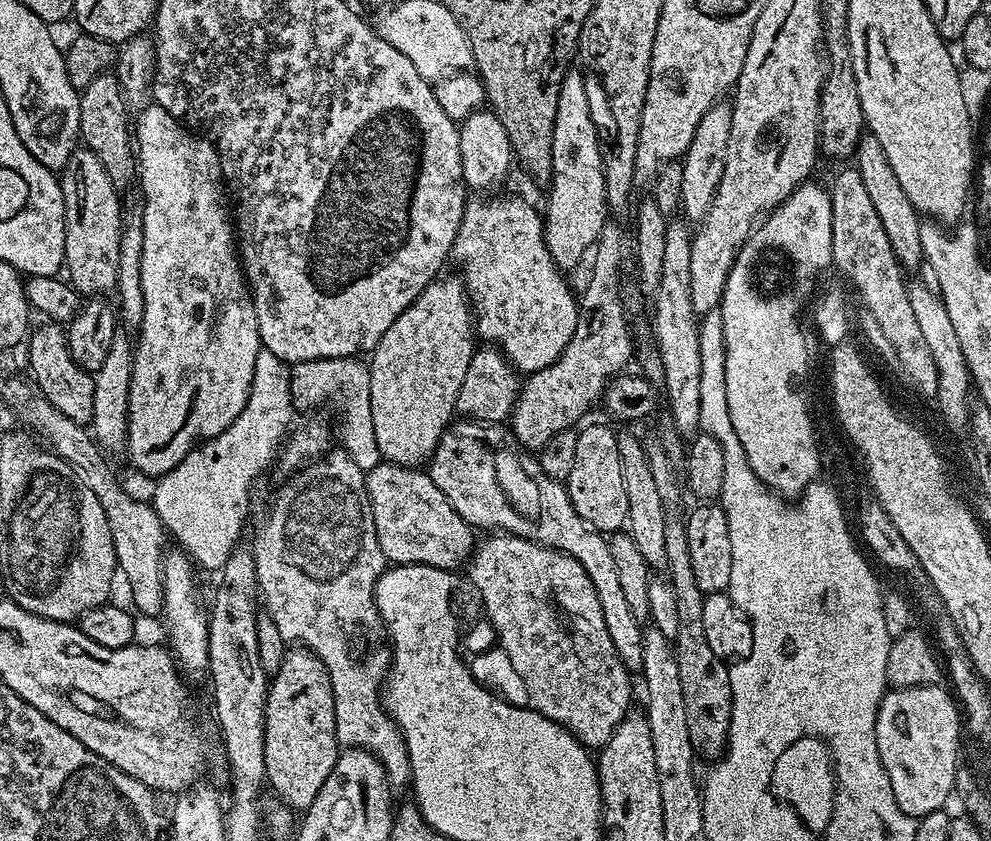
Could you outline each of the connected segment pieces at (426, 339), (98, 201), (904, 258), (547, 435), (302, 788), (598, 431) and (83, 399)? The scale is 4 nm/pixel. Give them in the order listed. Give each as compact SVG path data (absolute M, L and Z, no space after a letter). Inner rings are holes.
M455 275L446 276L436 278L424 287L420 297L394 318L394 326L382 334L378 346L370 353L372 364L368 368L368 377L374 439L378 441L381 457L389 464L420 466L432 459L432 451L457 415L458 390L462 390L470 358L478 348L472 306L464 282Z
M77 146L66 166L59 173L60 189L64 199L64 229L66 250L64 267L67 279L84 298L100 298L111 293L118 278L120 231L124 225L121 193L110 182L110 174L90 149ZM68 272L68 273L67 273Z
M871 134L861 136L854 163L856 163L854 171L862 178L862 186L866 186L870 203L874 206L878 218L882 218L882 230L886 230L886 238L890 238L890 246L901 269L918 269L925 261L920 229L922 217L910 202L910 198L906 198L906 190L902 190L901 184L898 183L894 169L890 167L890 162L886 158L886 150L882 150L882 142L878 142L878 138L874 138Z
M612 223L604 225L591 257L592 273L588 276L588 285L578 296L580 313L574 338L549 368L533 372L523 381L516 397L510 431L516 441L529 450L544 448L554 434L567 432L579 425L585 419L583 416L595 406L596 399L599 401L605 395L605 389L613 379L628 368L628 359L631 356L633 359L632 332L628 329L628 312L624 309L624 296L620 293L620 279L628 264L630 268L633 263L634 248L629 237L628 240L624 237L623 230Z
M292 646L278 666L278 674L271 677L264 707L264 775L267 787L276 791L281 805L289 809L306 810L318 798L318 790L326 786L330 770L334 770L338 755L336 719L334 718L334 690L326 666L303 646Z
M588 424L576 432L574 466L570 470L566 487L570 502L590 526L605 534L621 531L628 523L626 489L622 483L622 458L618 458L617 433L604 424Z
M44 322L26 341L28 368L41 396L54 406L54 410L70 418L70 422L87 425L94 414L94 376L74 362L68 349L68 333L55 322Z

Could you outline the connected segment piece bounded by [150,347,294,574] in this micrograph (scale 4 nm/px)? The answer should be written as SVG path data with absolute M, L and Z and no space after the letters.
M261 347L258 362L254 362L250 398L242 414L238 414L238 418L234 418L234 422L226 426L222 434L205 440L193 452L186 454L186 458L182 458L174 470L155 481L156 489L150 497L151 506L164 524L165 533L180 543L177 545L192 557L199 569L219 573L226 566L232 551L241 543L240 531L248 516L252 487L267 470L272 455L273 460L277 455L289 431L288 423L294 415L291 377L289 365Z

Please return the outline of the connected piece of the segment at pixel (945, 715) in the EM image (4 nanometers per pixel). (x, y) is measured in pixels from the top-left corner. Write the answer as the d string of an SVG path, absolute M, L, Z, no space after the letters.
M927 684L885 691L876 715L876 745L886 778L890 778L890 790L894 790L894 802L898 802L902 814L913 818L934 814L945 807L948 799L953 799L956 767L962 749L962 712L947 687Z

